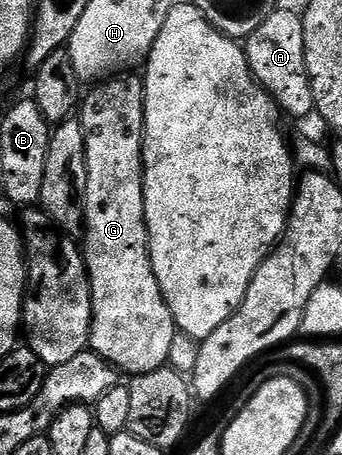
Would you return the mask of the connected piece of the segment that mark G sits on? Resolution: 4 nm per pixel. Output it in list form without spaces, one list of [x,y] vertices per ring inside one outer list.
[[[135,73],[117,74],[90,89],[92,91],[88,95],[86,92],[82,96],[81,110],[77,115],[85,133],[85,157],[87,158],[87,198],[83,204],[83,213],[85,216],[85,236],[87,235],[85,262],[87,264],[87,276],[91,282],[91,341],[89,347],[90,350],[96,351],[106,363],[116,367],[120,373],[127,374],[128,371],[128,376],[134,377],[149,374],[161,367],[168,366],[169,348],[173,346],[173,337],[177,333],[173,313],[161,293],[161,285],[157,285],[157,277],[153,273],[153,265],[151,264],[151,251],[147,247],[147,218],[145,217],[145,197],[143,196],[143,118],[145,117],[143,80]]]

